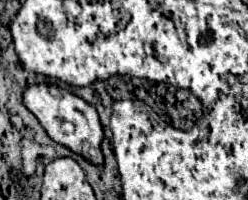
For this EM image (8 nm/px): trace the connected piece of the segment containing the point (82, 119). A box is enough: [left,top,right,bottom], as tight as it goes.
[23,84,103,166]

